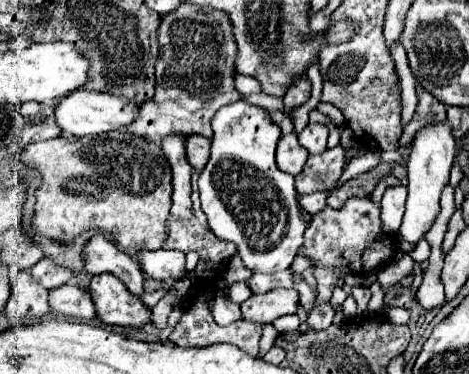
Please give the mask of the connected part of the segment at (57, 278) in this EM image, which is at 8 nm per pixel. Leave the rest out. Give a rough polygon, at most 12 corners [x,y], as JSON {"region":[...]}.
{"region":[[43,258],[30,269],[29,275],[49,291],[73,277],[69,269]]}

